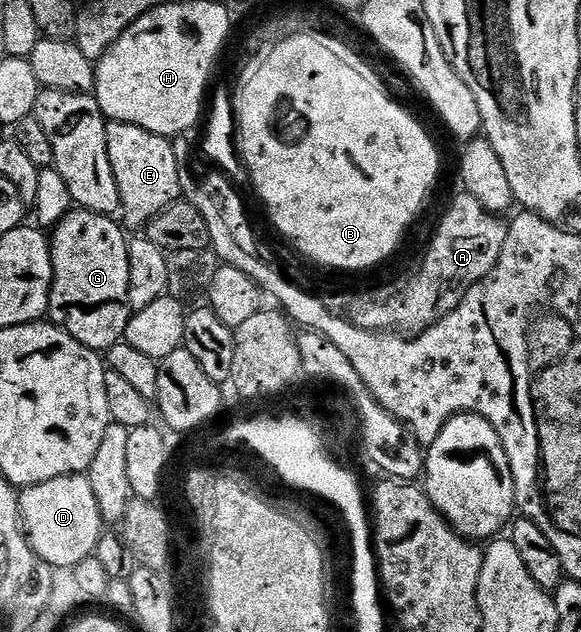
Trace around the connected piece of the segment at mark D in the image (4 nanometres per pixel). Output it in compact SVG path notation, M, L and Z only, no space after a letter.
M73 475L50 479L46 483L27 486L19 494L20 523L30 547L53 570L72 571L76 565L95 554L106 523L98 505L98 495L90 487L87 476Z

